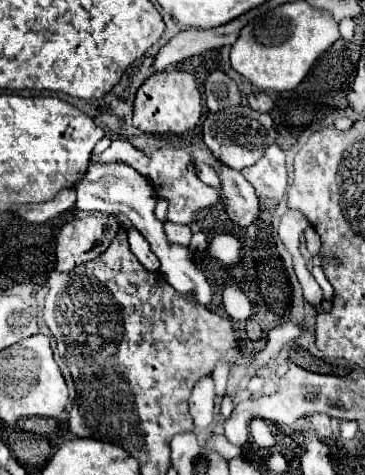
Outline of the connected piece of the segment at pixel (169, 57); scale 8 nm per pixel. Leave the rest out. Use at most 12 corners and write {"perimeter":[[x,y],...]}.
{"perimeter":[[245,16],[211,30],[181,30],[155,56],[153,70],[205,50],[231,46]]}

